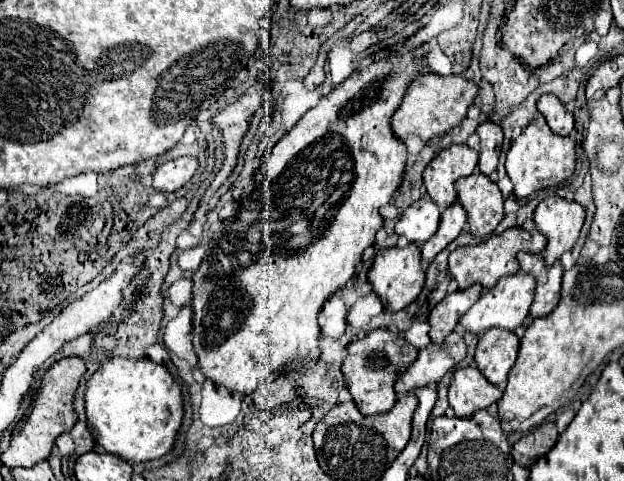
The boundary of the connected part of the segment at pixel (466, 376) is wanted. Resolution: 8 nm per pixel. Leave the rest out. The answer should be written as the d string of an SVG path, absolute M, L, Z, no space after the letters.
M471 366L459 368L449 386L449 404L459 418L471 418L477 410L489 408L499 398L499 388Z

